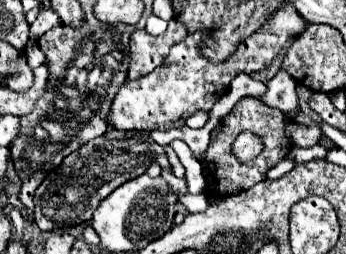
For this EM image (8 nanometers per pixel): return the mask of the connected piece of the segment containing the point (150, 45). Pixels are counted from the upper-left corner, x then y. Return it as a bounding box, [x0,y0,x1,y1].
[128,19,188,79]

